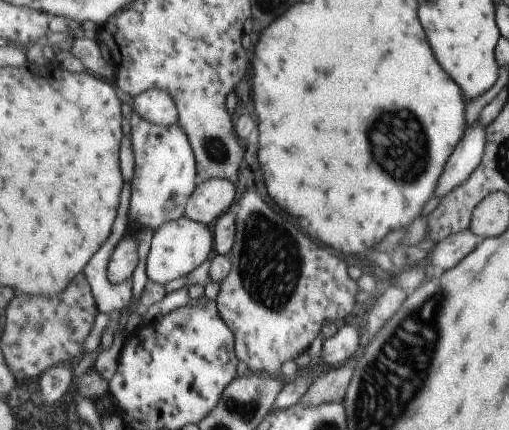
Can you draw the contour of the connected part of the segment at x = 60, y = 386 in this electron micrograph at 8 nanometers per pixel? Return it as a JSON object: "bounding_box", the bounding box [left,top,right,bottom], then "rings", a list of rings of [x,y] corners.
{"bounding_box":[40,364,74,409],"rings":[[[67,364],[45,371],[40,379],[42,402],[44,403],[42,407],[54,409],[54,403],[59,402],[68,393],[72,383],[74,383],[74,371]]]}

